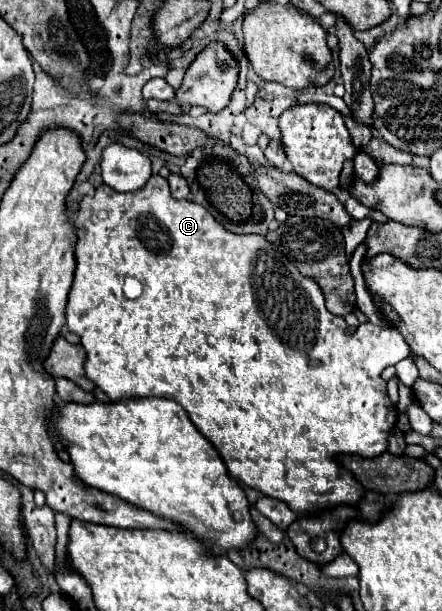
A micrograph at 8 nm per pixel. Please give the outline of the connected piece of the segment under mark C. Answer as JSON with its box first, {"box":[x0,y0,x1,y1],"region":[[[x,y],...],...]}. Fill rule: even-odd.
{"box":[66,174,410,512],"region":[[[152,174],[142,190],[120,194],[106,184],[100,184],[94,190],[94,196],[82,196],[78,218],[74,222],[76,228],[76,282],[70,288],[70,296],[66,305],[66,326],[70,332],[82,338],[82,346],[86,350],[84,372],[86,376],[108,394],[112,402],[122,402],[130,398],[150,398],[162,396],[176,400],[186,412],[190,412],[190,420],[194,426],[216,446],[220,452],[228,474],[246,486],[286,502],[294,512],[314,512],[326,506],[336,504],[356,504],[364,490],[362,486],[340,468],[332,456],[336,454],[358,454],[358,456],[380,456],[386,452],[386,440],[390,430],[396,424],[396,408],[388,398],[386,380],[382,380],[382,370],[390,364],[400,362],[404,356],[410,356],[410,348],[404,338],[394,328],[380,328],[370,322],[362,323],[348,337],[348,324],[344,318],[334,316],[326,310],[324,294],[316,280],[308,276],[300,276],[296,266],[282,258],[274,244],[270,244],[260,234],[234,234],[228,232],[204,206],[190,200],[176,200],[168,188],[168,180],[160,174]],[[126,276],[134,276],[142,284],[142,296],[136,300],[128,300],[122,292],[122,284]]]}

